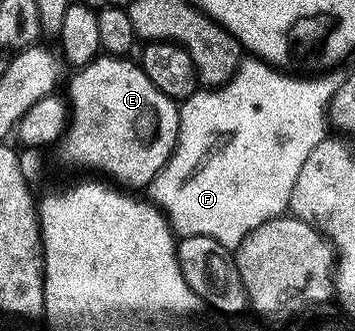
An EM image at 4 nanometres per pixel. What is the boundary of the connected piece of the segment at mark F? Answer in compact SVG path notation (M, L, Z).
M244 59L227 85L198 92L180 105L180 141L176 154L150 186L151 200L172 222L177 238L209 237L218 239L222 247L236 251L258 227L289 212L294 183L302 175L302 166L310 159L314 147L329 136L330 106L338 81L332 75L291 77L288 73L291 72L281 71L266 61Z

